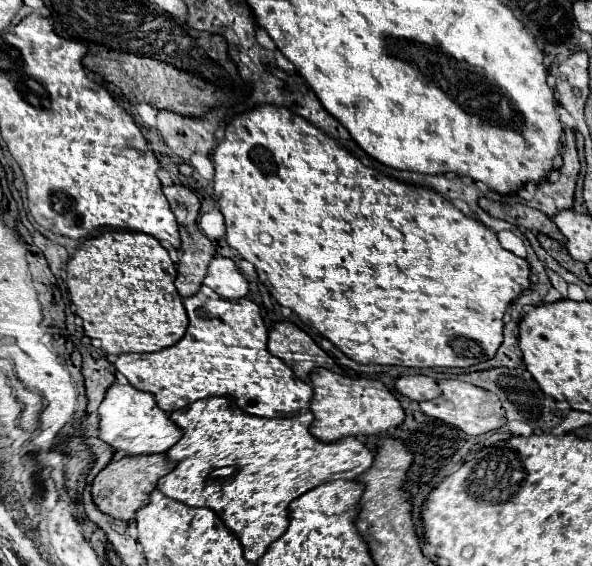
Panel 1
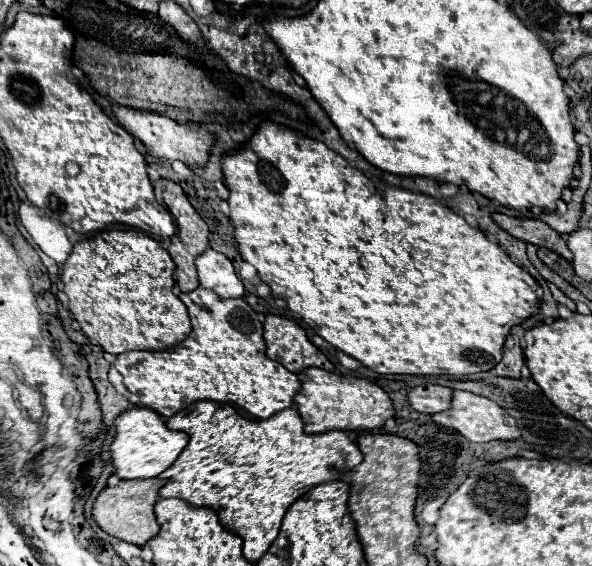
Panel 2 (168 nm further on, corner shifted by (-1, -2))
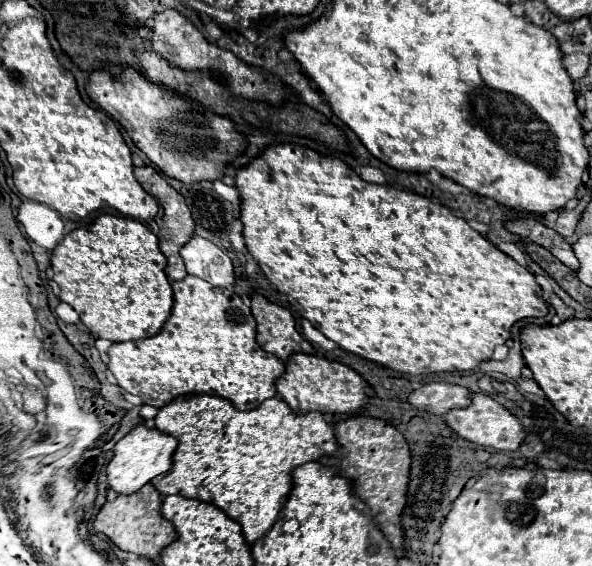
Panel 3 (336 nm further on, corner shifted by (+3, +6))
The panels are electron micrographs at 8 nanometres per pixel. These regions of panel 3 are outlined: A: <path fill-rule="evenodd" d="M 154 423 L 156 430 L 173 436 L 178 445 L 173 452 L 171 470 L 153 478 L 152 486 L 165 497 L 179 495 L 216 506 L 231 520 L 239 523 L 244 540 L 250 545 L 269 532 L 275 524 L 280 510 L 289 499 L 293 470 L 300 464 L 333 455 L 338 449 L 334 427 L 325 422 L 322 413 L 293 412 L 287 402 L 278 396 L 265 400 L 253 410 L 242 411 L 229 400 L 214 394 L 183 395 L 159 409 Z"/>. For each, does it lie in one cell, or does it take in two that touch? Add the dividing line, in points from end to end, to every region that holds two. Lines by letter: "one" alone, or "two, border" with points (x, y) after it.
A: one

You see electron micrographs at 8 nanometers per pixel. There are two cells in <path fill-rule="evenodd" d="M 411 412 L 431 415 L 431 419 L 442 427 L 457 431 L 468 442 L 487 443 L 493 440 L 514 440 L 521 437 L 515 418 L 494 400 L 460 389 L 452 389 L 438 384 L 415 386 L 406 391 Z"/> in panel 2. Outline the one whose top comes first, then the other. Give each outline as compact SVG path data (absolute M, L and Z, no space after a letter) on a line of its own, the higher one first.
M438 384L415 386L406 391L411 412L427 415L448 411L451 406L452 388Z
M452 389L451 406L448 411L431 415L431 419L442 427L457 431L468 442L487 443L493 440L514 440L521 437L515 418L494 400L460 389Z

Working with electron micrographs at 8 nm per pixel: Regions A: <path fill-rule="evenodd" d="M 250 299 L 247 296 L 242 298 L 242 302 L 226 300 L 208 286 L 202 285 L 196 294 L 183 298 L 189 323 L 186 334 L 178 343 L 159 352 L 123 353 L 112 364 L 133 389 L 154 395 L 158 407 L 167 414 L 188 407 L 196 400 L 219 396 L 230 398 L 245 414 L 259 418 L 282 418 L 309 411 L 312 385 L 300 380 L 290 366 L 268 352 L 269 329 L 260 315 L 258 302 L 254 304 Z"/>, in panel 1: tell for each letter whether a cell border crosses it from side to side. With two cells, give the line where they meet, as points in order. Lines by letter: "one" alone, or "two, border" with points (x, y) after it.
A: one

